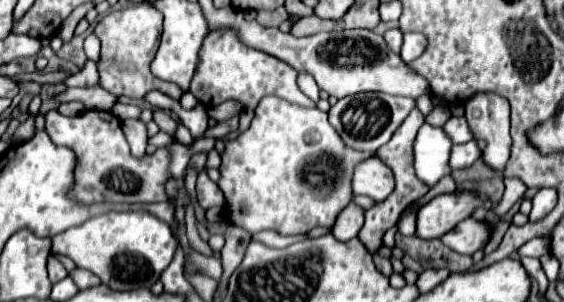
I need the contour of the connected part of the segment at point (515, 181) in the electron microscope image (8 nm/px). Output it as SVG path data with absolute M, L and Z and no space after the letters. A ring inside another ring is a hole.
M504 178L504 184L506 184L506 192L500 204L494 208L496 216L504 216L514 206L514 202L518 202L526 192L526 184L520 178Z

